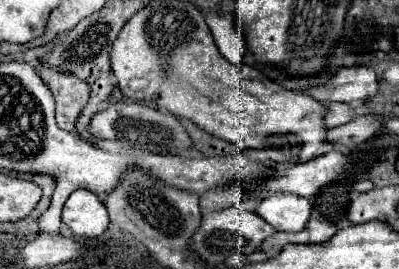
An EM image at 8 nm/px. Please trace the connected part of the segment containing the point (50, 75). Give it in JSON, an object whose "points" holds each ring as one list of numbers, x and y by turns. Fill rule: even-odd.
{"points":[[42,64,40,66,42,82,52,90,56,98,56,122,60,128,72,132,76,118,90,98,90,86,85,80,66,76,64,72]]}

